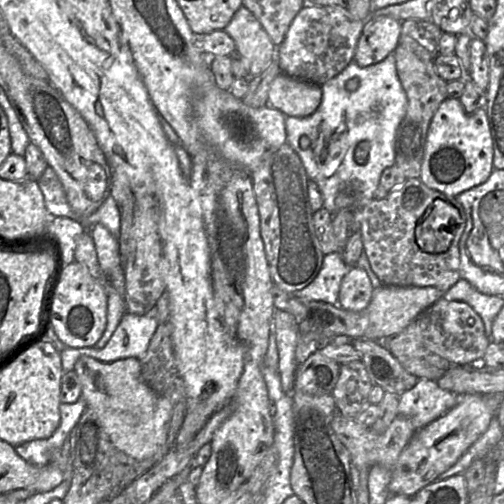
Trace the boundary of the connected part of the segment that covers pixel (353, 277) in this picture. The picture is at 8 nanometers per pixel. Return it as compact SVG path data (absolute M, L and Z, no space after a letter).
M357 265L350 266L341 282L337 305L345 310L361 311L369 305L373 289L364 269Z

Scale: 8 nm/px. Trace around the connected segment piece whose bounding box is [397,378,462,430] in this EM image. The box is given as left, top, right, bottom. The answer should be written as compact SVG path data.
M418 378L417 383L399 395L398 415L410 418L418 429L426 426L454 408L462 395L440 388L435 380Z

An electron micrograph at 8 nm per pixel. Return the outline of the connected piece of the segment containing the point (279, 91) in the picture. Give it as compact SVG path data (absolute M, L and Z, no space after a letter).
M280 73L271 83L268 104L286 117L313 114L322 100L321 86Z

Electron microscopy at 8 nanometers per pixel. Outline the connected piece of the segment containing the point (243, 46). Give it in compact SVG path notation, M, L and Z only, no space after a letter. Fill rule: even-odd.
M244 5L224 29L246 60L250 77L262 73L275 58L277 47L255 15Z

